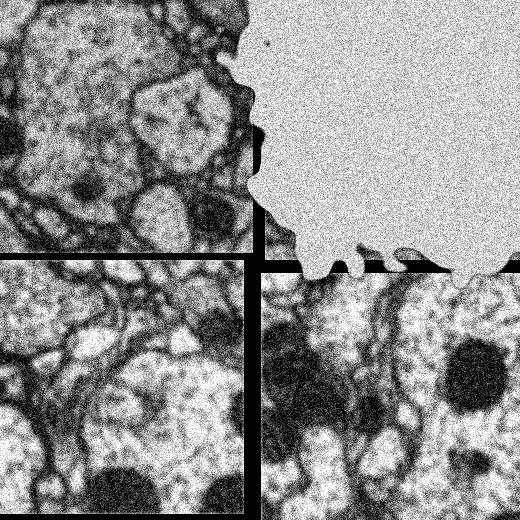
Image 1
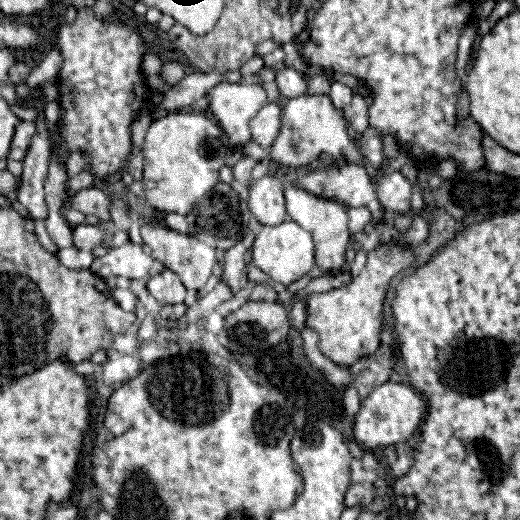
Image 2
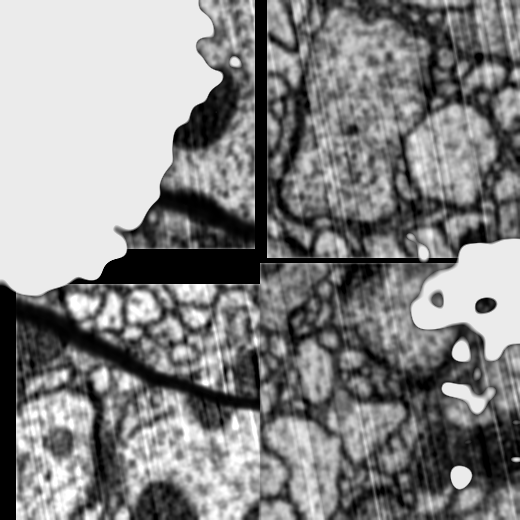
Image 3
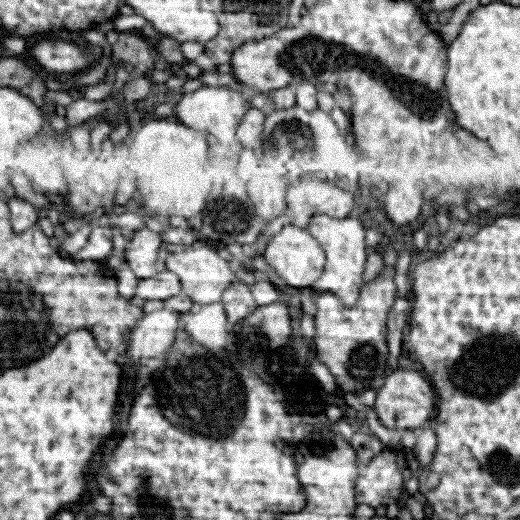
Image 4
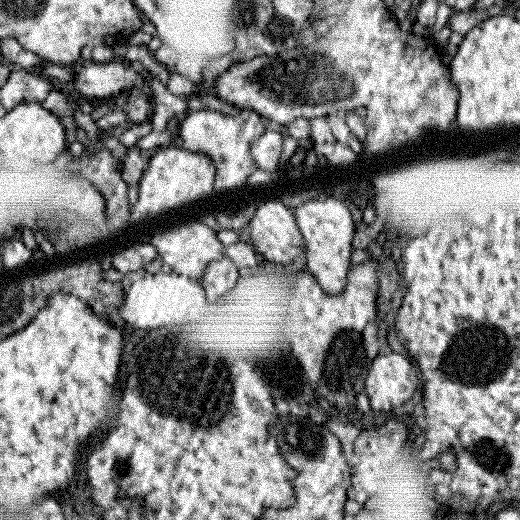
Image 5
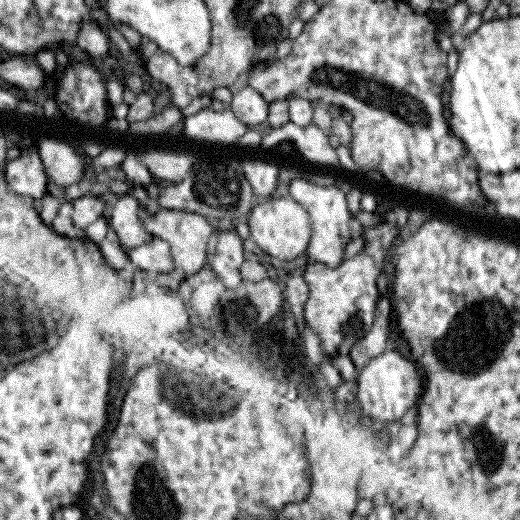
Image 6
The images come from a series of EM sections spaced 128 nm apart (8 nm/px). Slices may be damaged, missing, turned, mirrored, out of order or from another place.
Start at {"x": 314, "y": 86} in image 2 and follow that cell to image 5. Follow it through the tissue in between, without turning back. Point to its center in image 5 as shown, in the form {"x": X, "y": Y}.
{"x": 321, "y": 131}

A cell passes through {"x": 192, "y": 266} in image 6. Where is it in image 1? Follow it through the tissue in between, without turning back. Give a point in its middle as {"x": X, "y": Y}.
{"x": 159, "y": 216}

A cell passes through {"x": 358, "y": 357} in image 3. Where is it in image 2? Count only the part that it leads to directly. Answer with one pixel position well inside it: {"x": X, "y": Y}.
{"x": 341, "y": 95}

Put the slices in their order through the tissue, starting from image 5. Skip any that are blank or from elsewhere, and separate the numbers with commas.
5, 4, 6, 2, 3, 1

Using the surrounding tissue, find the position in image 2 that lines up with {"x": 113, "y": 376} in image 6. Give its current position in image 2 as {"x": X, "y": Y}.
{"x": 100, "y": 389}

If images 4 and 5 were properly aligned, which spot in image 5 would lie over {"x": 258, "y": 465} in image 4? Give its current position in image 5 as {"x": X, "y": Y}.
{"x": 246, "y": 453}

